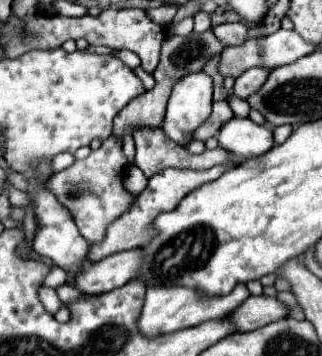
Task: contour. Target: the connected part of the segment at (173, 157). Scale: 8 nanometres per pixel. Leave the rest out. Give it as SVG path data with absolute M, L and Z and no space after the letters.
M150 128L136 130L134 142L136 142L136 166L146 174L146 178L154 176L156 172L162 172L164 168L208 170L226 160L240 162L236 156L228 154L222 148L204 150L202 154L194 156L186 152L184 146L168 142L168 136L164 136L162 130L150 130Z

